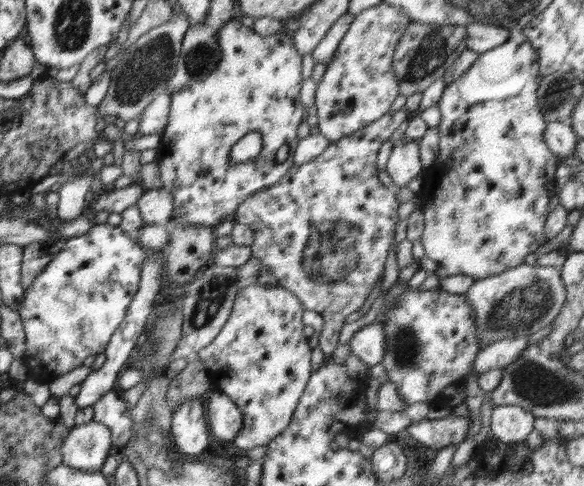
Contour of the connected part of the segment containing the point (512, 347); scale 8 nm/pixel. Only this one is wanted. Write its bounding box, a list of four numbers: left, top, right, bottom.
[471,337,530,375]

